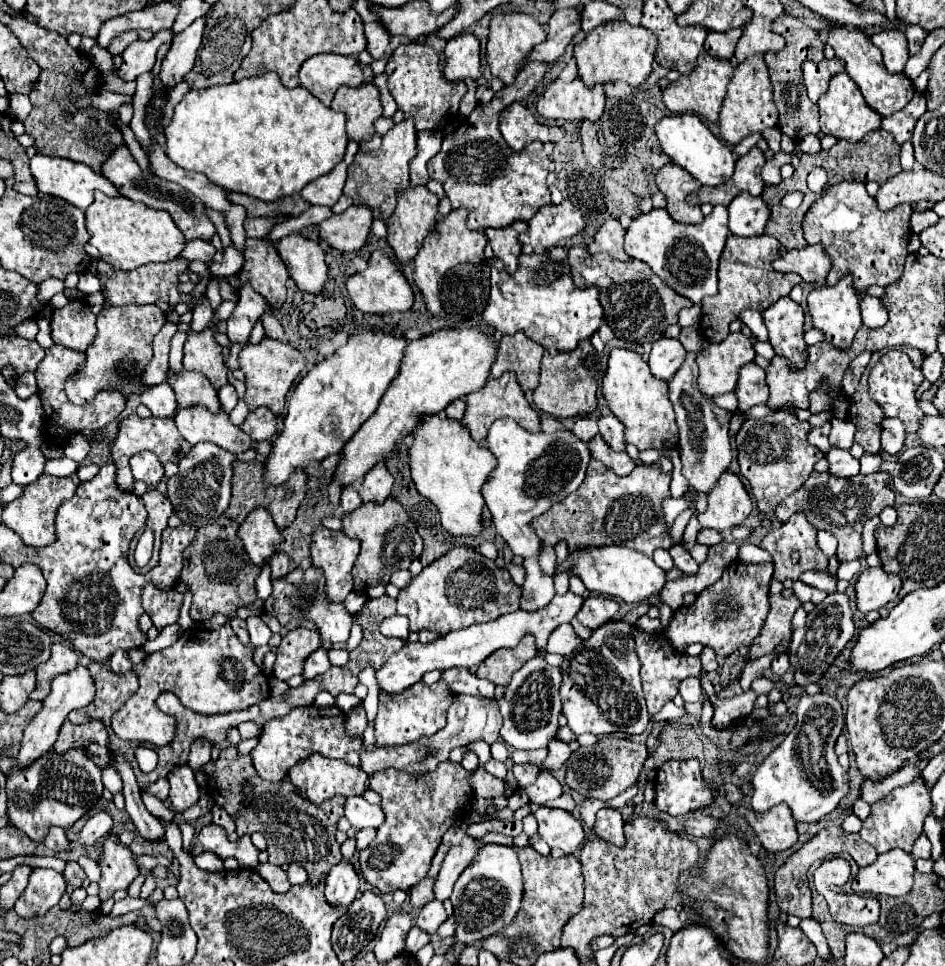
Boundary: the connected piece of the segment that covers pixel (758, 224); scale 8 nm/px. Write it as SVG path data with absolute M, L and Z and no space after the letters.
M741 192L741 196L729 204L729 230L735 236L761 236L767 218L769 208L761 196L755 198L749 196L749 192Z

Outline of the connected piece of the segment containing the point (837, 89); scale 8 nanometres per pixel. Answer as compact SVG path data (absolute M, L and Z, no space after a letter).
M839 72L831 78L829 90L819 98L819 114L821 114L821 132L823 134L833 134L839 140L857 142L867 132L873 132L873 130L881 128L881 116L865 102L857 84L845 72Z

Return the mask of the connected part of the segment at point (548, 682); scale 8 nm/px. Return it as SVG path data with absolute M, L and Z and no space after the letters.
M541 654L535 656L533 660L527 660L523 668L517 670L517 674L513 674L509 686L495 690L495 700L499 702L503 714L503 728L499 732L501 740L515 750L545 748L559 730L561 716L559 686L561 686L561 670L557 666L547 664Z

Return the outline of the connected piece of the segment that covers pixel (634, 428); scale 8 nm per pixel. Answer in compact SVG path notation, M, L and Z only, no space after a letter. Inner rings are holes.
M625 348L611 350L609 368L603 378L603 396L611 412L625 424L625 440L639 450L649 448L677 448L675 412L667 394L667 382L657 380L641 354Z

